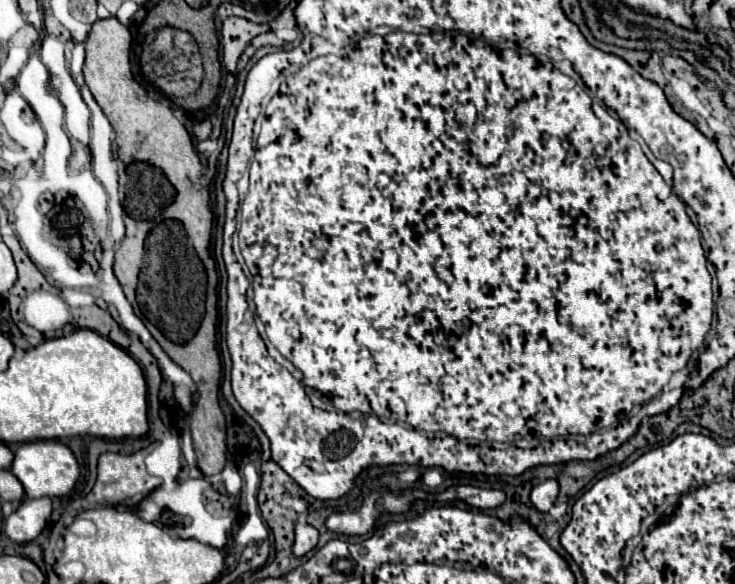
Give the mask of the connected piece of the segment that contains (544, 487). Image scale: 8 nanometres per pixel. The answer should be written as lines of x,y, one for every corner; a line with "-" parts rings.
546,479
544,483
540,483
532,489
530,501
540,513
548,513
548,509
556,501
556,495
558,495
558,483
554,479

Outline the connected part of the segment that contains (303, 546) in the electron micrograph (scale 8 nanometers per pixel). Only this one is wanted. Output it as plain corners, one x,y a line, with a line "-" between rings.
296,523
296,537
292,545
294,557
302,559
310,549
316,547
316,543
318,543
318,531
308,523

